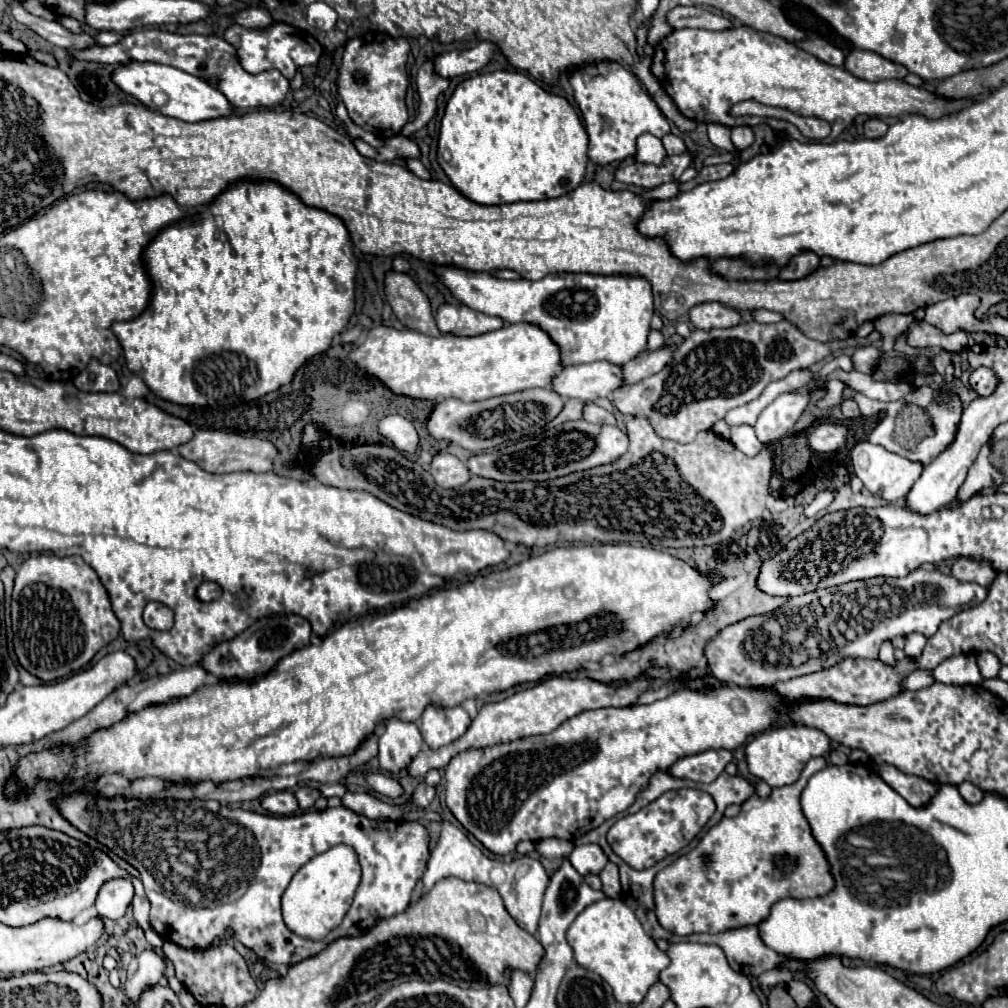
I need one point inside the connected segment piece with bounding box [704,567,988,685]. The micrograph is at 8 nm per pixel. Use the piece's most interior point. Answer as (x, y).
(829, 625)

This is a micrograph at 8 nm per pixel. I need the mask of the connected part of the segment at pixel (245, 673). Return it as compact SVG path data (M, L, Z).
M268 615L258 619L254 625L250 625L244 633L234 637L232 641L218 643L210 653L206 653L200 661L204 669L208 669L218 679L252 679L260 673L266 673L272 669L284 655L308 645L312 639L312 627L310 623L300 615Z

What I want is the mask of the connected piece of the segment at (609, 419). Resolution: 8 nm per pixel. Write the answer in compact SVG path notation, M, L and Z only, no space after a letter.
M586 405L584 407L584 419L588 423L594 423L594 425L616 425L616 419L610 411L598 407L598 405Z

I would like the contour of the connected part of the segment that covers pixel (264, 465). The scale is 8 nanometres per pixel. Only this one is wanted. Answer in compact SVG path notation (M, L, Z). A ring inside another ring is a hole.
M200 429L196 431L194 439L180 445L178 453L200 465L208 473L232 473L232 471L272 471L274 459L278 455L278 449L268 441L268 439L258 439L258 437L244 437L238 433L226 433L226 431L206 431Z

